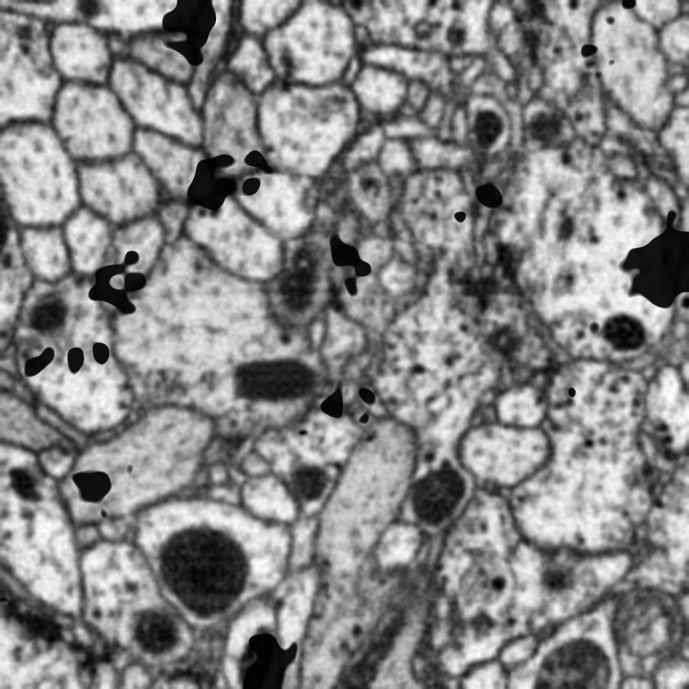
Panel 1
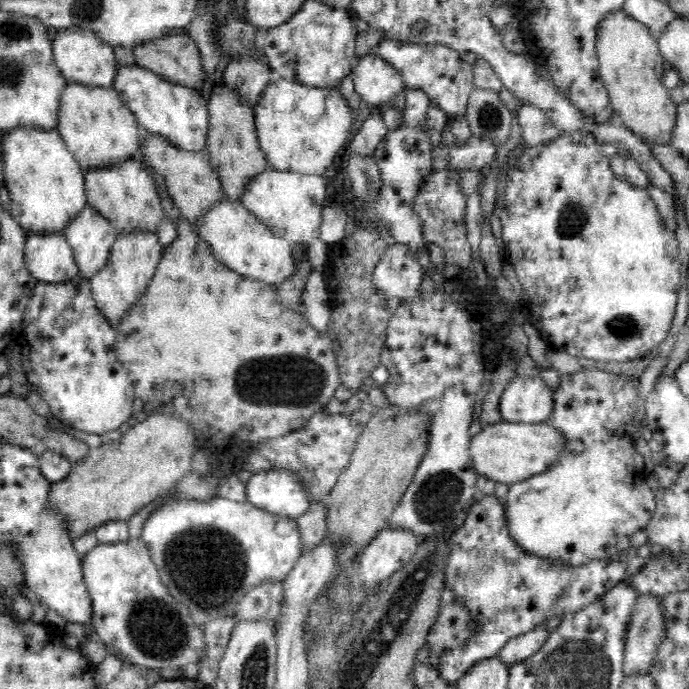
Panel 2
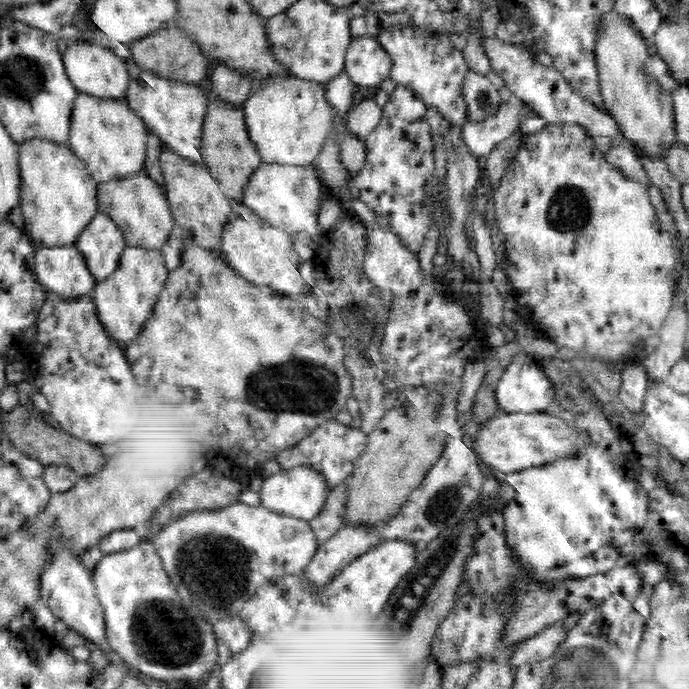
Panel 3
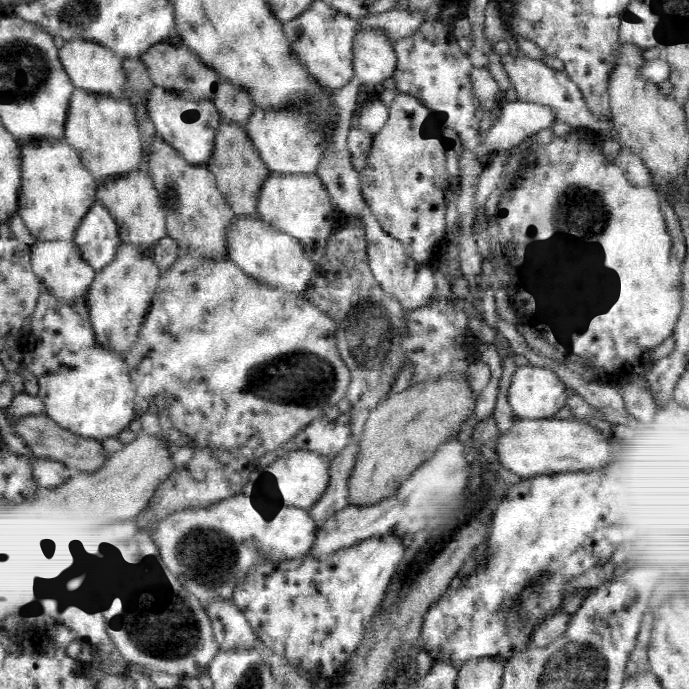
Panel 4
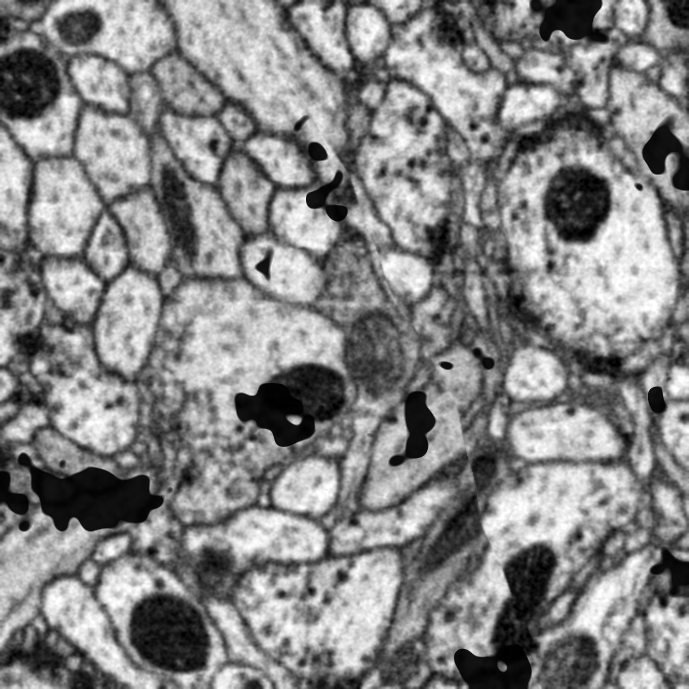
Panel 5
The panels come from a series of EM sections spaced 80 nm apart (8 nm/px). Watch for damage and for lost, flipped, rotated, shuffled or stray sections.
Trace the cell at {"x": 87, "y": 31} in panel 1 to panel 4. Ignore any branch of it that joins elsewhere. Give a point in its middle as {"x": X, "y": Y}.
{"x": 93, "y": 67}

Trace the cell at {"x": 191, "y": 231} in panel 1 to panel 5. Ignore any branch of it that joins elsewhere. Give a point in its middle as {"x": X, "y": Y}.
{"x": 292, "y": 276}

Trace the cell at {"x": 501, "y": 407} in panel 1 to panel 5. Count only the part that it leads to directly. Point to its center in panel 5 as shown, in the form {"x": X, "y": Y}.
{"x": 533, "y": 373}

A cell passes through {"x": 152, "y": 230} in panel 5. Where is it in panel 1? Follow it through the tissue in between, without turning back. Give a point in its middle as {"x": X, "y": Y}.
{"x": 122, "y": 190}

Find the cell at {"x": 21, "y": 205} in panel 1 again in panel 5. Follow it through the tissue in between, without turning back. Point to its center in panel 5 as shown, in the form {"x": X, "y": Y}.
{"x": 65, "y": 207}

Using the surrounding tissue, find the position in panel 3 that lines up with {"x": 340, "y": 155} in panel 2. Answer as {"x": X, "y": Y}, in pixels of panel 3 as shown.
{"x": 333, "y": 147}

